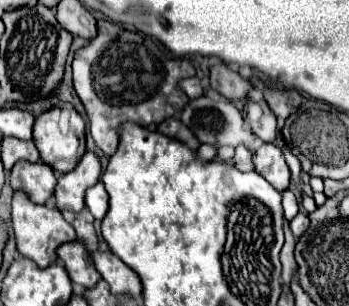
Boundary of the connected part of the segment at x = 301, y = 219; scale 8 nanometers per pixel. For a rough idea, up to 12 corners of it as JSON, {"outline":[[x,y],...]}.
{"outline":[[300,211],[290,229],[294,237],[300,237],[308,229],[308,215]]}

